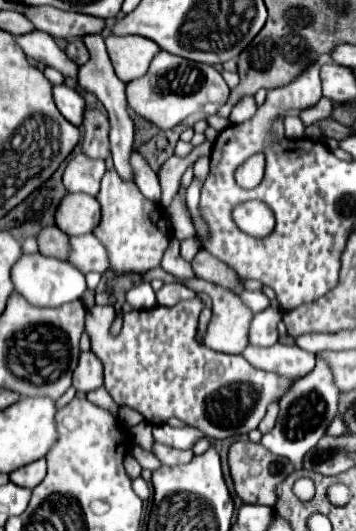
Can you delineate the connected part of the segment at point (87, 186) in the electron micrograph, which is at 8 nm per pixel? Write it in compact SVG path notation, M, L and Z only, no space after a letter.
M76 154L64 170L64 186L68 192L84 192L96 196L100 192L100 180L104 172L104 160L92 160L84 154Z

